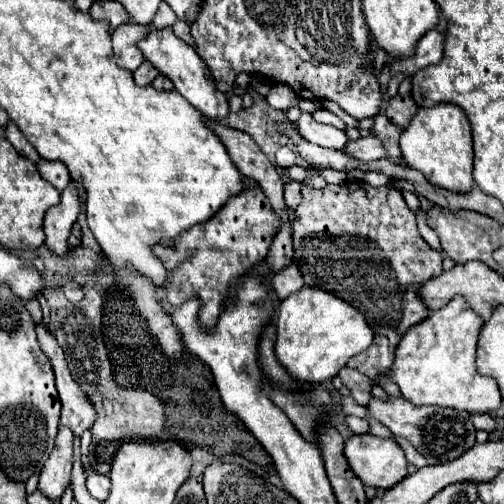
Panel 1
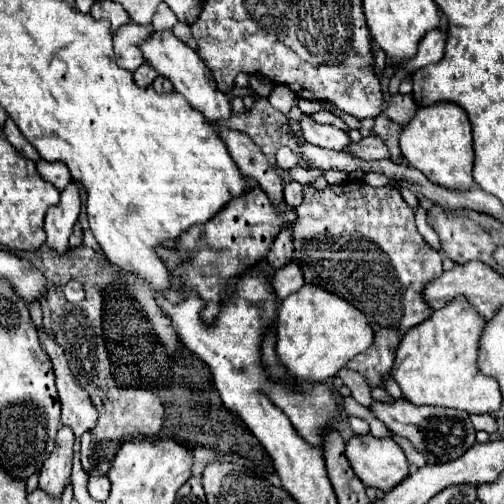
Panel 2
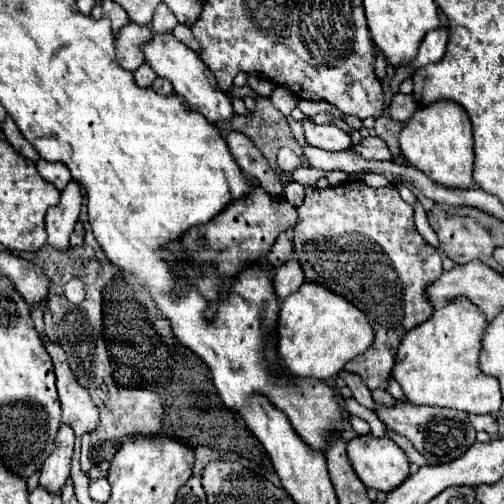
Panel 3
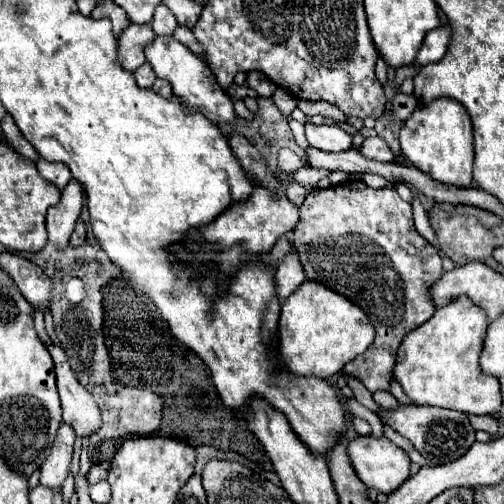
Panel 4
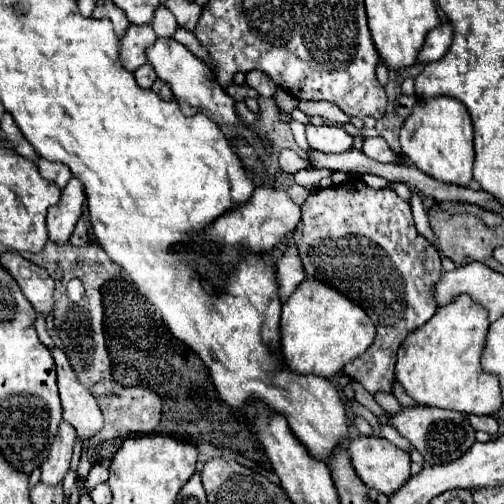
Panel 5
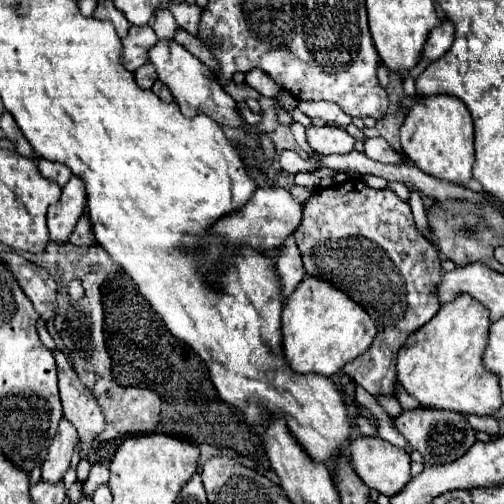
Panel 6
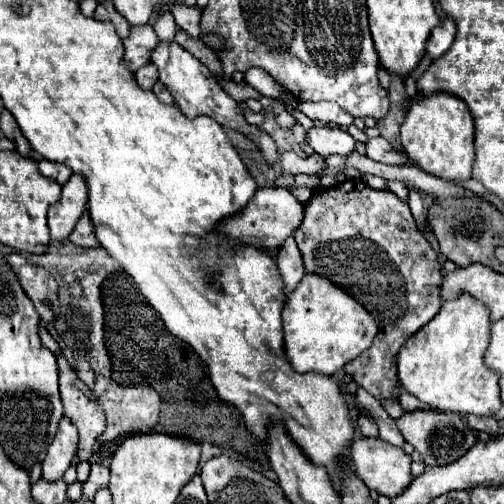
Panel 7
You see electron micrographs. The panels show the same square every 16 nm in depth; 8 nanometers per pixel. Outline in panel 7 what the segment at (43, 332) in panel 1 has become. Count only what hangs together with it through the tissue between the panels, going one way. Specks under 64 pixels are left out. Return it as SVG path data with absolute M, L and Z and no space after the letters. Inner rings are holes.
M58 354L56 358L60 366L60 396L64 404L64 414L76 424L80 432L78 458L90 460L92 446L96 438L104 432L106 416L96 396L92 396L88 386L76 376L76 372L72 372L66 358L62 354Z

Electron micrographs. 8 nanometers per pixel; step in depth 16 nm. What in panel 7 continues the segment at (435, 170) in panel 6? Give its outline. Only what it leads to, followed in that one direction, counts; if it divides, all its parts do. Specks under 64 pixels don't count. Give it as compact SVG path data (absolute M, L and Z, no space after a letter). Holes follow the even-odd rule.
M418 94L400 128L404 152L416 160L418 168L432 176L464 182L470 178L474 164L474 120L464 100L452 94Z

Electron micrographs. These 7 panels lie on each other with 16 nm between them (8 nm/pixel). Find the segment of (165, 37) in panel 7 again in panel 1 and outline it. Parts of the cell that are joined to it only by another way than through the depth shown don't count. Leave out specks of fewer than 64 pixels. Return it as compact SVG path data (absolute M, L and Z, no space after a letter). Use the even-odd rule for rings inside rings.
M162 2L160 8L158 8L158 12L156 12L156 16L154 16L154 22L152 22L154 28L158 28L158 30L172 28L174 22L176 22L176 14L172 12L172 8L166 2Z

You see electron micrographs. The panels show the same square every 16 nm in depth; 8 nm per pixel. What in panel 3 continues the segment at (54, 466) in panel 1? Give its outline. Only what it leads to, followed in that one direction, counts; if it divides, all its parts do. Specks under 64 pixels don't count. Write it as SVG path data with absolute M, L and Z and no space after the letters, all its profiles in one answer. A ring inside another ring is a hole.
M62 424L52 454L44 460L40 470L40 486L48 488L50 492L60 492L66 478L70 476L70 460L72 460L72 446L74 446L74 432L70 426Z

